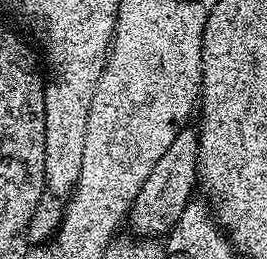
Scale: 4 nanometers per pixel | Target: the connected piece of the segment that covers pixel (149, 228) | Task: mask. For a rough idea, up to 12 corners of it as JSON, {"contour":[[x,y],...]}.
{"contour":[[187,125],[148,173],[129,230],[169,235],[195,194],[198,132]]}

